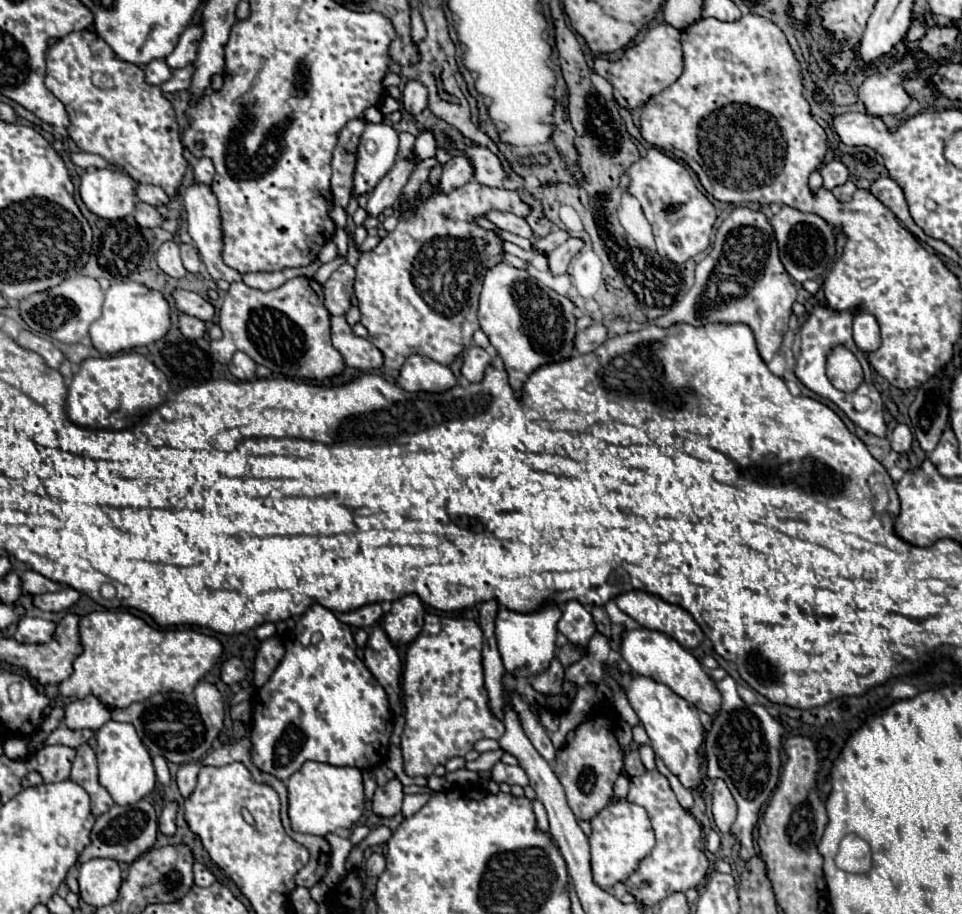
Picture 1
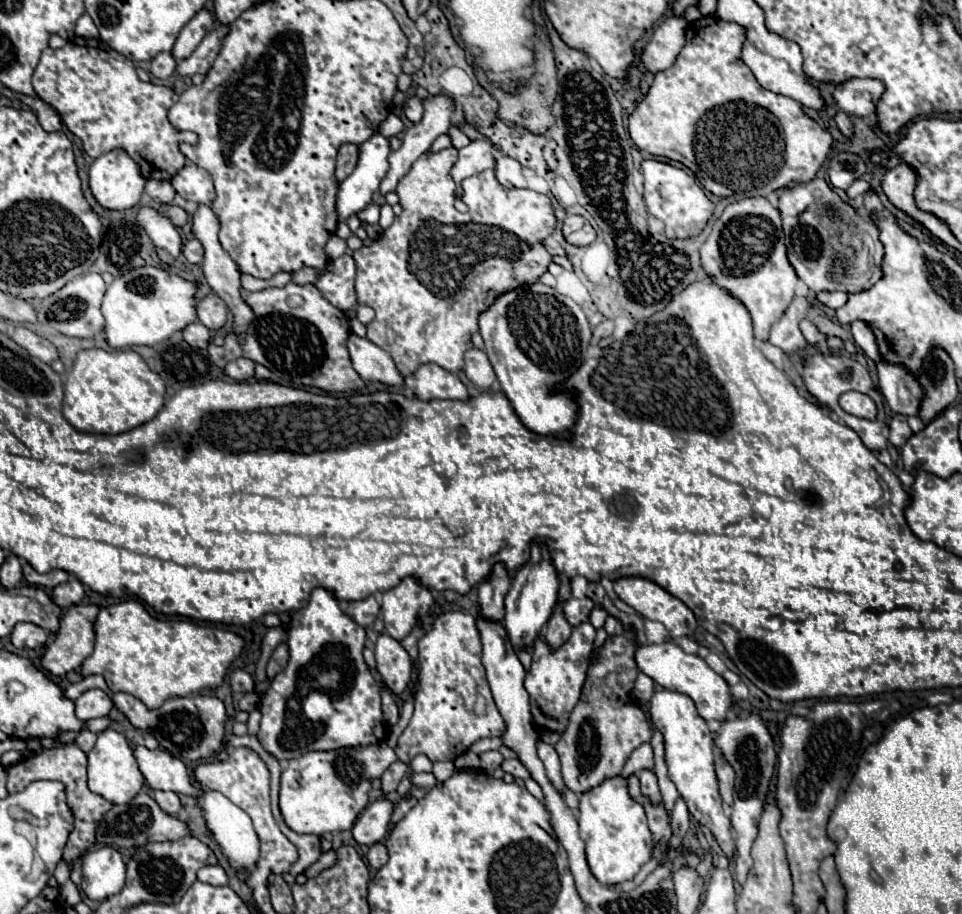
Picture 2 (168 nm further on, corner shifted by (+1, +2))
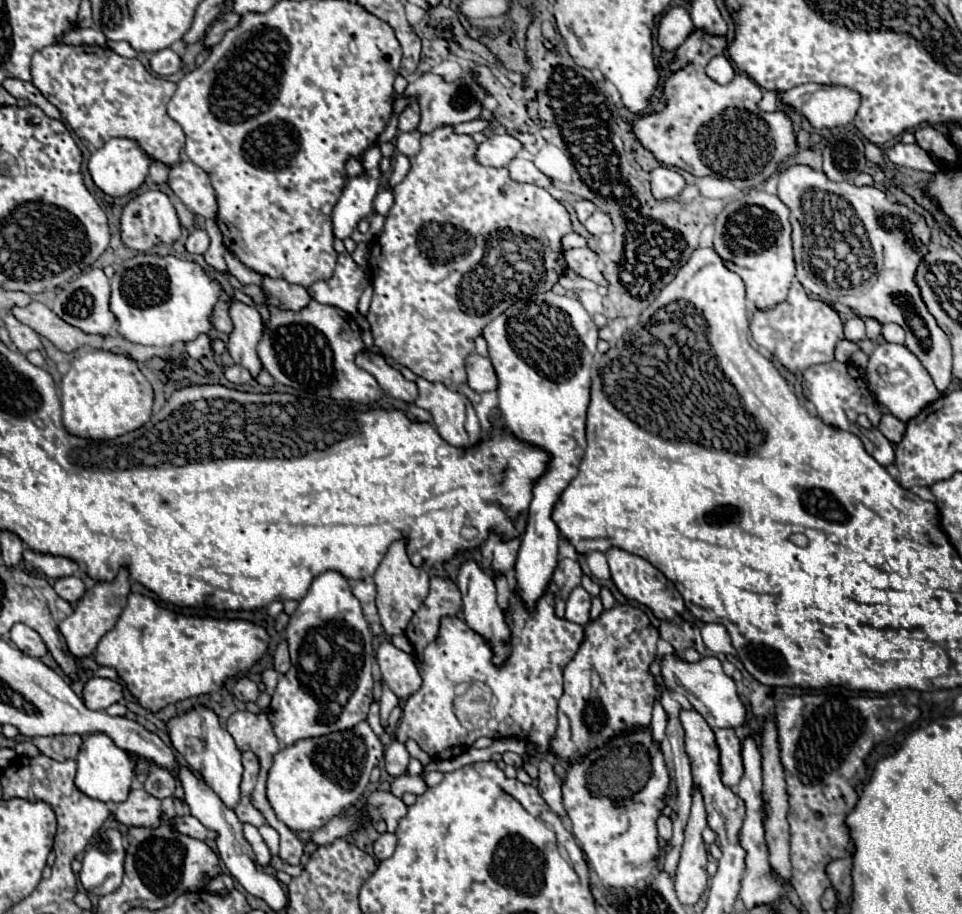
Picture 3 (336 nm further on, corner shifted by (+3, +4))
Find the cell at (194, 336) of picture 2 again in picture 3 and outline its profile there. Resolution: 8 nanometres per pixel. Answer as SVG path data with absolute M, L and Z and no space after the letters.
M200 334L198 338L186 342L186 352L192 356L192 358L202 358L210 352L210 338L206 334Z

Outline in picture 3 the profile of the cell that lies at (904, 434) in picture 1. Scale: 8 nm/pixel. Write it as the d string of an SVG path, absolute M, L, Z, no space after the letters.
M884 414L882 420L880 420L880 426L878 430L892 442L892 444L898 444L902 440L902 434L906 432L906 424L898 418L894 418L892 414Z

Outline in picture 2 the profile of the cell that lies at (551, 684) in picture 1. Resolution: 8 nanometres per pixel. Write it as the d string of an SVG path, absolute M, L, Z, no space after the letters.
M558 600L550 620L542 628L542 634L548 640L548 644L552 644L552 648L556 648L556 644L564 644L564 640L568 640L570 630L572 630L572 626L566 622L566 616L562 612L562 600Z

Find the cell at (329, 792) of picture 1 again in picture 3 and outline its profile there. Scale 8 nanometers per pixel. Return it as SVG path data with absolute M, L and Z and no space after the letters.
M360 722L346 732L300 740L274 756L266 784L268 802L290 830L314 832L364 796L370 772L378 766L382 756L382 742L372 732L368 722Z

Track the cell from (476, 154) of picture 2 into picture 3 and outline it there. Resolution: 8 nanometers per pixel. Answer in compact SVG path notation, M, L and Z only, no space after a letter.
M494 134L488 136L486 142L478 144L476 162L482 166L508 166L520 148L522 144L510 134Z

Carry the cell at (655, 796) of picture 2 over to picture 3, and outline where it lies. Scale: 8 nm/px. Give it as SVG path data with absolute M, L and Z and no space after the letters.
M660 816L658 818L658 834L662 840L670 840L672 838L672 820L668 816Z

